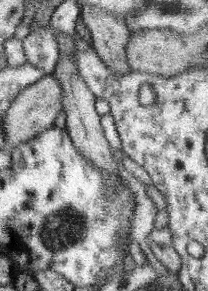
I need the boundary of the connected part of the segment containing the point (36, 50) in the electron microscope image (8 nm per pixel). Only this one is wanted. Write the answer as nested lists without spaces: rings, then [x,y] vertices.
[[[45,27],[31,32],[22,39],[26,61],[39,69],[52,74],[58,64],[58,43],[54,32]]]

